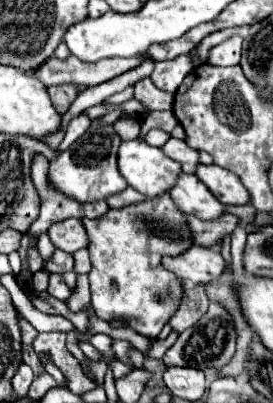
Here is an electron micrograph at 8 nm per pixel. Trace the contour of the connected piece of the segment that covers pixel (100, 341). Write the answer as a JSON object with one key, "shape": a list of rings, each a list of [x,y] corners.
{"shape":[[[96,334],[96,336],[92,336],[92,338],[88,338],[88,342],[98,350],[98,352],[102,352],[102,355],[108,360],[116,358],[116,354],[112,352],[112,338],[110,336],[106,336],[106,334]]]}

